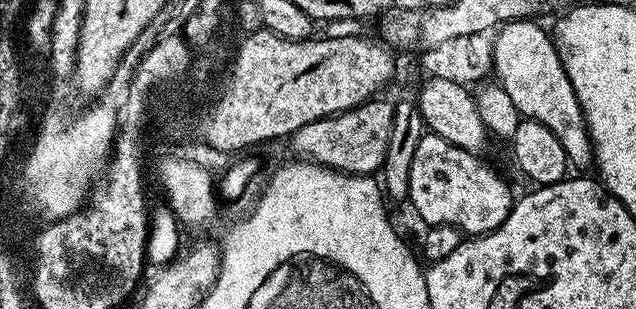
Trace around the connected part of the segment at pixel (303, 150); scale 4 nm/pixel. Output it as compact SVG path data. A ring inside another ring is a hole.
M371 98L347 112L336 112L311 124L300 126L288 137L294 147L293 155L316 164L325 164L337 172L351 172L353 176L377 173L385 160L388 138L391 137L394 104L383 98Z

